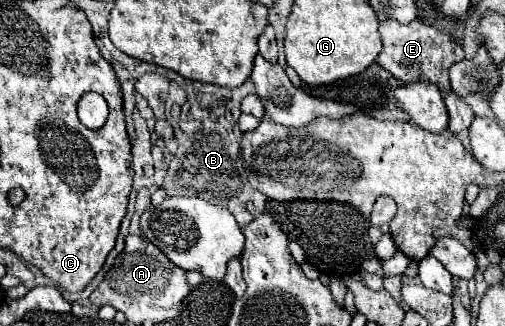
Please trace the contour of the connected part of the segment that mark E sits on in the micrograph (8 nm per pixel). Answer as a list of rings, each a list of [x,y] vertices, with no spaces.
[[[383,19],[379,23],[379,33],[383,41],[383,49],[377,57],[377,63],[387,69],[395,79],[403,83],[417,83],[417,81],[431,81],[439,87],[443,95],[451,91],[449,87],[449,67],[465,57],[463,47],[453,41],[449,35],[437,31],[435,27],[429,27],[421,23],[419,19],[403,25],[395,19]]]

